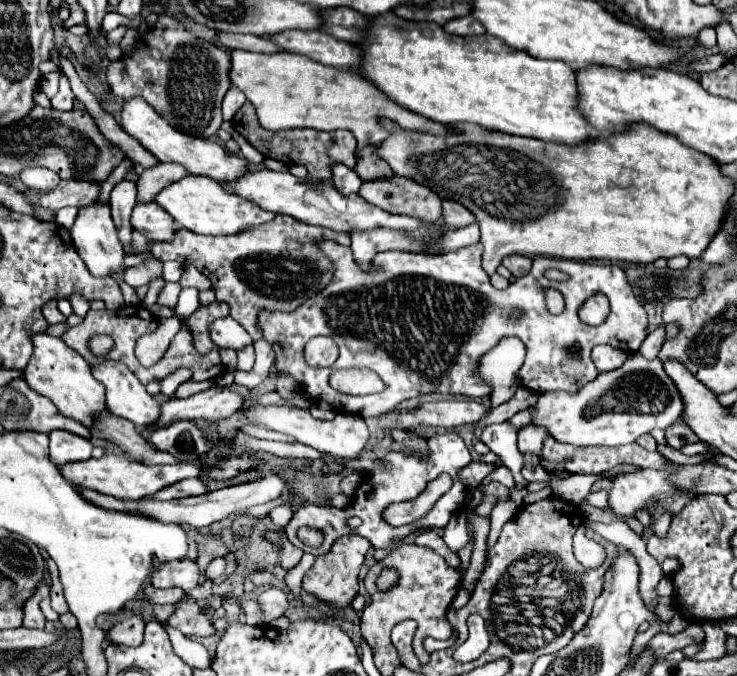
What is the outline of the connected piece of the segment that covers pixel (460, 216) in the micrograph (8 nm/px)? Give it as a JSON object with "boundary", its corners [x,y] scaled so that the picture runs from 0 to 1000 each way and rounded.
{"boundary":[[[601,297],[601,324],[607,336],[634,336],[645,327],[645,318],[617,297]]]}

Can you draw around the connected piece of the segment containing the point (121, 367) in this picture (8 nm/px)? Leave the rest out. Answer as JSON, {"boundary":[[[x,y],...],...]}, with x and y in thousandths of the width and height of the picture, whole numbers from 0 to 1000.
{"boundary":[[[140,534],[123,543],[126,558],[142,570],[145,605],[167,620],[180,623],[186,632],[202,632],[213,623],[216,596],[208,590],[189,561],[164,534]]]}

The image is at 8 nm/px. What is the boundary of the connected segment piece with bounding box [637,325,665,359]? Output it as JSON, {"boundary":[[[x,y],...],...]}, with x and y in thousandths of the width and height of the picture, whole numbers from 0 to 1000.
{"boundary":[[[900,481],[897,484],[891,484],[889,490],[883,490],[878,499],[875,499],[875,504],[870,507],[870,513],[867,513],[867,525],[872,525],[875,531],[889,531],[891,528],[891,522],[894,522],[894,516],[897,516],[897,510],[900,510],[900,499],[902,499],[902,487],[900,487]]]}

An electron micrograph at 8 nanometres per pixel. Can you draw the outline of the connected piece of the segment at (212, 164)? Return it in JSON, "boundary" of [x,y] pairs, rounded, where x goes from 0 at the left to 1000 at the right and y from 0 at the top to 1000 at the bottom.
{"boundary":[[[180,143],[180,146],[172,146],[167,152],[164,188],[178,203],[183,203],[202,226],[208,226],[216,238],[248,241],[256,247],[256,256],[262,256],[262,259],[278,259],[278,262],[286,262],[286,265],[303,271],[303,268],[316,268],[316,265],[335,256],[335,238],[332,235],[313,229],[311,223],[305,223],[292,209],[259,203],[259,200],[251,200],[251,197],[235,191],[194,143]]]}

